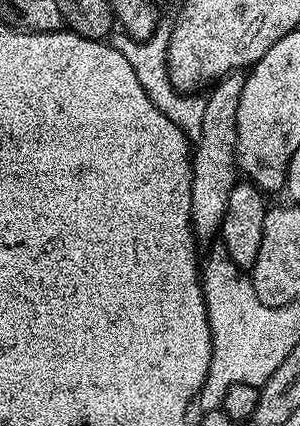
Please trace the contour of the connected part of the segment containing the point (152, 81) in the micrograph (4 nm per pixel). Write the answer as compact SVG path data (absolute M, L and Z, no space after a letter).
M159 24L150 38L140 40L130 37L125 32L118 32L113 35L112 45L120 52L120 56L124 56L124 60L128 60L132 72L136 72L136 80L140 80L140 88L148 92L148 100L152 100L152 104L156 104L156 108L160 108L160 112L168 116L168 120L172 120L172 124L179 126L186 133L187 138L196 140L200 136L201 125L204 124L206 99L201 93L183 92L172 84L166 67L170 31L169 25Z

